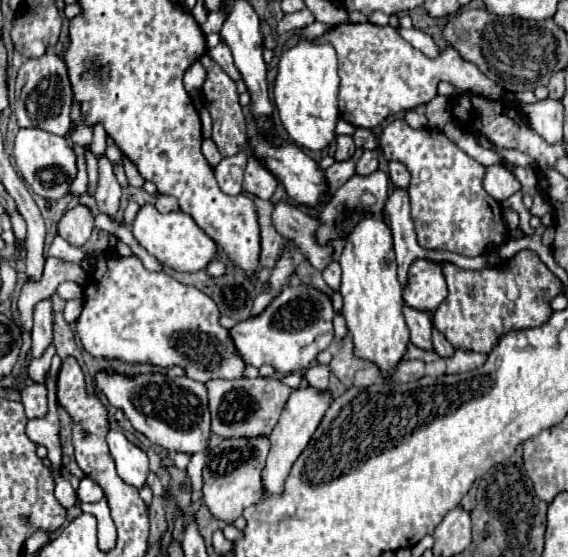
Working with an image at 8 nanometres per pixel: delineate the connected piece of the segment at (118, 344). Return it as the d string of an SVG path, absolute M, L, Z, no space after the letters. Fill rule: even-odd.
M92 251L92 259L94 259L92 281L88 281L88 289L84 287L84 309L82 309L80 319L76 321L76 335L80 337L84 349L90 355L104 357L104 359L118 359L118 361L124 361L130 365L148 363L148 365L156 365L162 369L178 365L184 369L186 377L200 381L200 383L206 383L210 379L240 379L240 377L244 377L246 363L238 355L234 341L230 339L230 331L220 325L220 311L208 295L204 295L196 287L178 283L164 271L148 271L136 255L120 257L120 255L108 253L108 257L106 257L106 251ZM176 333L178 335L182 335L182 333L208 335L210 341L218 343L218 351L212 357L218 361L212 361L212 367L204 367L198 359L184 355L174 343Z

